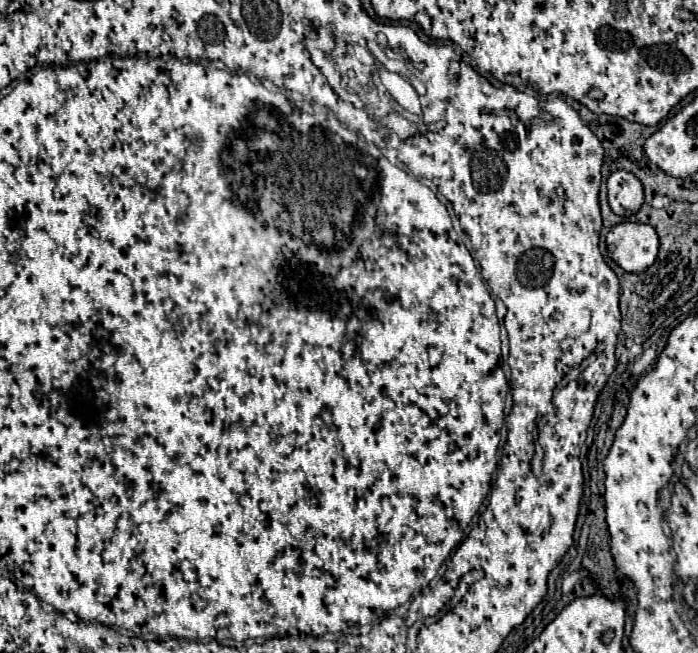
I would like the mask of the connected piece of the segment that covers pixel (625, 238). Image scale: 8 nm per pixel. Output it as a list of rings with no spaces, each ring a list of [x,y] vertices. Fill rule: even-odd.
[[[621,222],[607,234],[607,252],[625,272],[647,270],[659,250],[659,236],[649,224]]]

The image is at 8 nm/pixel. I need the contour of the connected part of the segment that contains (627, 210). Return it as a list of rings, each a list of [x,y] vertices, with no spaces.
[[[617,170],[609,176],[607,194],[609,194],[611,210],[619,216],[637,214],[645,200],[641,180],[627,170]]]

